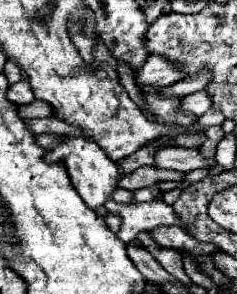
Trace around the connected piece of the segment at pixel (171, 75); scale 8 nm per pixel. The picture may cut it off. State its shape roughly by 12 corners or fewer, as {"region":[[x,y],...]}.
{"region":[[151,55],[139,85],[167,87],[183,79],[179,65]]}

